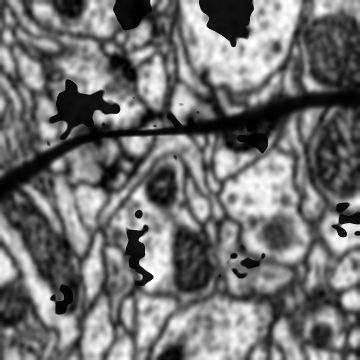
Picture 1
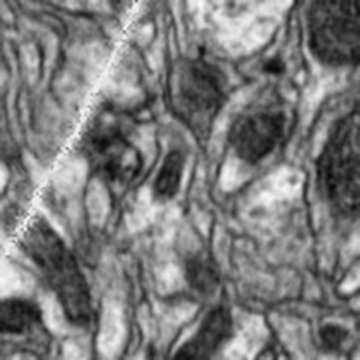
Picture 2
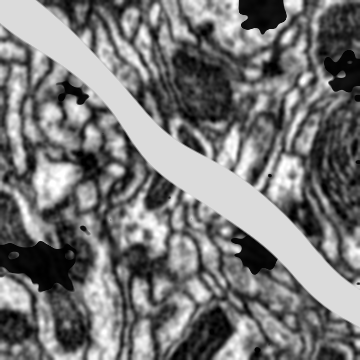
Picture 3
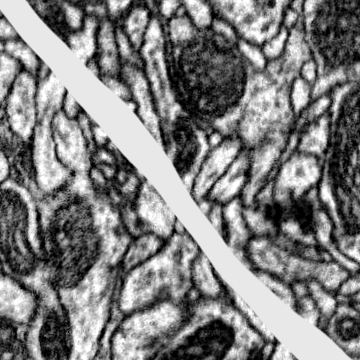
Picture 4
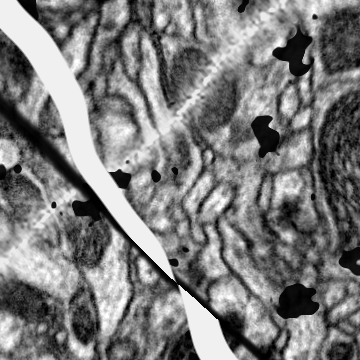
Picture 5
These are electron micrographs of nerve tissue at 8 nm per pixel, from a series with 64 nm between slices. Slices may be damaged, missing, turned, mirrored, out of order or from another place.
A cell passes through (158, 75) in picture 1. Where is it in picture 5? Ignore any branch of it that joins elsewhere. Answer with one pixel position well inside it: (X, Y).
(161, 16)

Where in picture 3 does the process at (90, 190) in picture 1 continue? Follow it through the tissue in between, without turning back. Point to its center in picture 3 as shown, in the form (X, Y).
(87, 193)

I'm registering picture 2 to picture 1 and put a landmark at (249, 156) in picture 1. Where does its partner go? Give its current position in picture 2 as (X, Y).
(257, 170)

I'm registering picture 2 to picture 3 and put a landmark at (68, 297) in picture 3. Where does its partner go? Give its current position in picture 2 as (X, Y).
(79, 283)

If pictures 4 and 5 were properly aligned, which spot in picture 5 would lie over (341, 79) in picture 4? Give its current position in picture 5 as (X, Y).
(335, 86)

